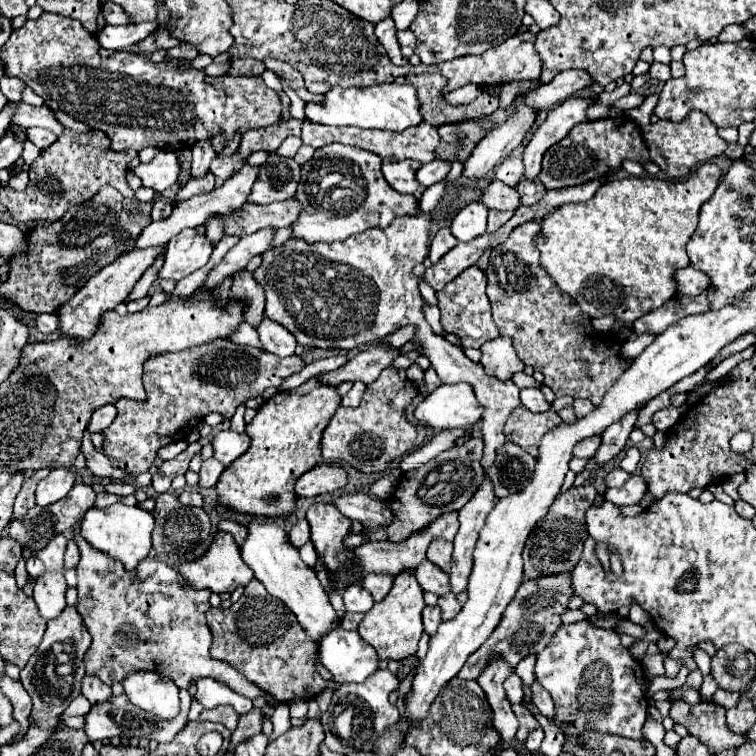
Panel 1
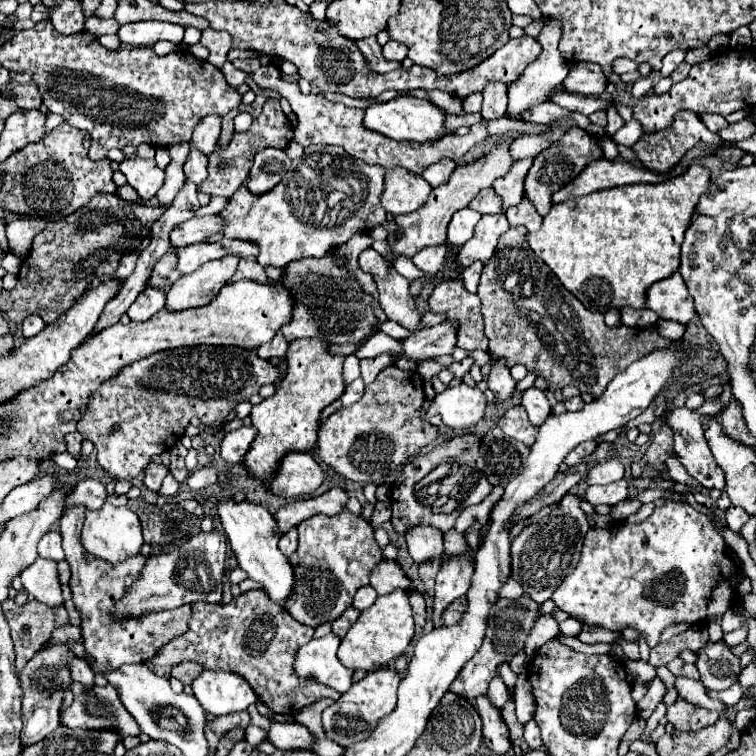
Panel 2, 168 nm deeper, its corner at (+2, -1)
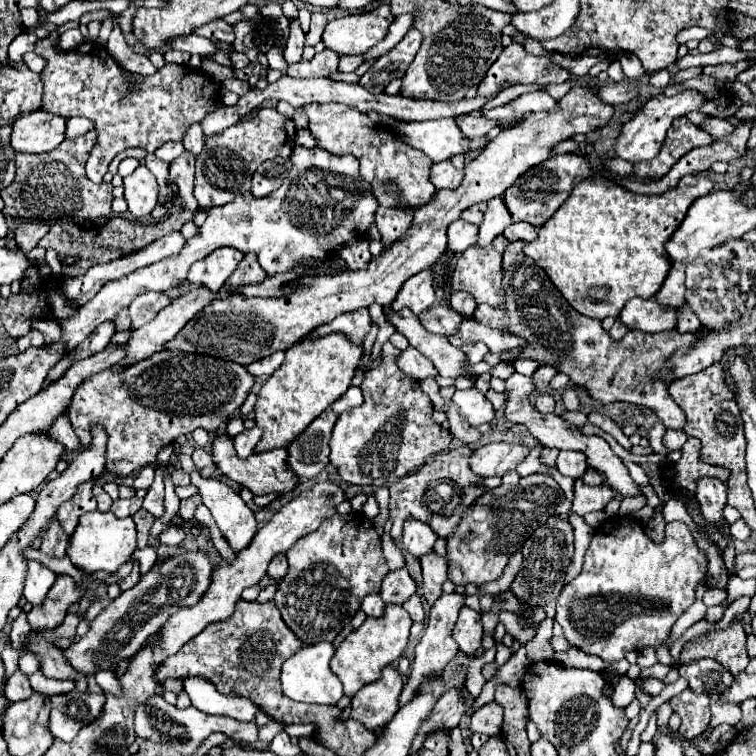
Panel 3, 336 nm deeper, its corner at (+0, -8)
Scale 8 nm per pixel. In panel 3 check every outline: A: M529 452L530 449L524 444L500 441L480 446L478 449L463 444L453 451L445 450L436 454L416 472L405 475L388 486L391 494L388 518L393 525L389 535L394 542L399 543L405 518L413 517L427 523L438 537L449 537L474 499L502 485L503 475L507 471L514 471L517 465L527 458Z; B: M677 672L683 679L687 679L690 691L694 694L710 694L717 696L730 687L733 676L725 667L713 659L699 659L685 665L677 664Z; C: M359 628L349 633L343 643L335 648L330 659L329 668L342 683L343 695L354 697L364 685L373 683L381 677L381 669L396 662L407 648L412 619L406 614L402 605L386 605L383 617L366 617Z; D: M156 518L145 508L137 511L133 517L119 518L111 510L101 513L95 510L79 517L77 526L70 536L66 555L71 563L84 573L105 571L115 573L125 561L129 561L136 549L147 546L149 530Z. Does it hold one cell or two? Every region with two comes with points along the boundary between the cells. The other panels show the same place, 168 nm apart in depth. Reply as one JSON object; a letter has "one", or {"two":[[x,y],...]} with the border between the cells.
{"A":{"two":[[473,449],[467,459],[468,466],[480,476],[496,475],[500,478]]},"B":"one","C":"one","D":{"two":[[132,518],[135,525],[135,546],[137,548]]}}

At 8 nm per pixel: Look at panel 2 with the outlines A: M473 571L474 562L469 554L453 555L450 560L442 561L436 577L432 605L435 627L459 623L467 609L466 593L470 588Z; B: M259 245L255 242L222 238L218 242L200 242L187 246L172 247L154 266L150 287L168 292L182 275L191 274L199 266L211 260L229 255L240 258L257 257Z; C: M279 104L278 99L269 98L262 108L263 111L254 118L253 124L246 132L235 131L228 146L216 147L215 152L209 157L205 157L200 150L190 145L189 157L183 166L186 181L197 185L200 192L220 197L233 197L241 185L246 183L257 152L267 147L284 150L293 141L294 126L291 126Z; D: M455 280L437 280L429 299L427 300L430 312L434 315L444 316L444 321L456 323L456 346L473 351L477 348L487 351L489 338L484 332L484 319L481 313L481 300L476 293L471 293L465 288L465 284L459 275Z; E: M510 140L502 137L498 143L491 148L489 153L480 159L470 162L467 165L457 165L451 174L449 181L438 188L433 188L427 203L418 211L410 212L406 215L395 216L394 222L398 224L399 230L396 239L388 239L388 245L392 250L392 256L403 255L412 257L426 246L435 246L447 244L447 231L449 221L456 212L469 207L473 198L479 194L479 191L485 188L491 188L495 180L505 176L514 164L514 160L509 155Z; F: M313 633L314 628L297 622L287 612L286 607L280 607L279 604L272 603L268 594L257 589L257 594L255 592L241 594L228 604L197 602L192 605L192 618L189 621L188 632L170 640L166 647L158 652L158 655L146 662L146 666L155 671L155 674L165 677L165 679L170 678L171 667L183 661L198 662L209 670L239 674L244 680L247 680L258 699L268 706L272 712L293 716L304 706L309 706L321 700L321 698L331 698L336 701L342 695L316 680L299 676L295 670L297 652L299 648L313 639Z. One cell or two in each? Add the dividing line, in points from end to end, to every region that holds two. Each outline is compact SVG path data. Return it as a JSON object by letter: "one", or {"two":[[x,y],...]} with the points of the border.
{"A":{"two":[[465,596],[462,595],[451,601],[440,613],[440,622],[442,624]]},"B":{"two":[[172,248],[175,256],[175,266],[182,274]]},"C":{"two":[[208,157],[207,175],[197,186]]},"D":"one","E":"one","F":"one"}

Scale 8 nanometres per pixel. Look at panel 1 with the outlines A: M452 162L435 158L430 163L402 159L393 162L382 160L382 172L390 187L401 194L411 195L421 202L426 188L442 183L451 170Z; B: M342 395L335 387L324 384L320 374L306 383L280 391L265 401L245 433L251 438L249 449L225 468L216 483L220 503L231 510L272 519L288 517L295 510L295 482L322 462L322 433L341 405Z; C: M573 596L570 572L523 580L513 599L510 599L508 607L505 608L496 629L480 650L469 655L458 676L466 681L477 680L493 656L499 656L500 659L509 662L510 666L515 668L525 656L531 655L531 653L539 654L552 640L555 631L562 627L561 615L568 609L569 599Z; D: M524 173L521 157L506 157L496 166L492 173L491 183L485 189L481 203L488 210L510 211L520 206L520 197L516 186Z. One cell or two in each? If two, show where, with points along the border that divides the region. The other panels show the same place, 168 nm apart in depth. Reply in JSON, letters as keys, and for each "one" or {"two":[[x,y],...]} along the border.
{"A":{"two":[[421,164],[416,171],[415,178],[425,188]]},"B":"one","C":"one","D":{"two":[[492,177],[504,182],[515,187]]}}

